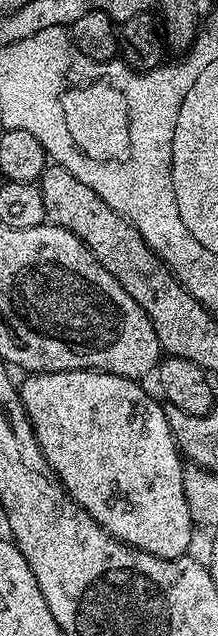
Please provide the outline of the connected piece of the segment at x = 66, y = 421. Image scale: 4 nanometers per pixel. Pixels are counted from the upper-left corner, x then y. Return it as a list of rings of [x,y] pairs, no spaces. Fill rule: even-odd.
[[[37,372],[23,378],[20,400],[46,462],[72,500],[123,544],[167,560],[185,555],[194,523],[183,488],[182,453],[166,422],[164,404],[156,401],[143,383],[109,372]]]

